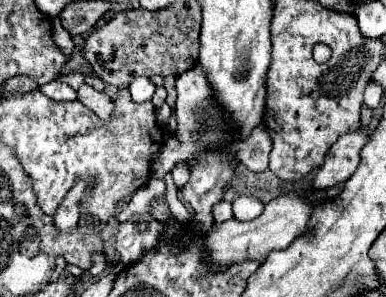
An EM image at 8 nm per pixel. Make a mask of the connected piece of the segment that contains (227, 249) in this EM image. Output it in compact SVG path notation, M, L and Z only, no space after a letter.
M289 193L283 197L273 199L271 203L267 203L265 211L253 219L253 221L237 221L237 219L229 219L225 223L217 223L209 229L207 233L207 249L209 249L209 263L213 267L229 267L231 263L241 263L247 259L255 259L259 263L263 263L267 259L267 255L275 249L285 249L293 243L293 239L297 239L299 235L307 233L307 223L311 217L311 211L317 207L319 203L309 203L303 197Z

